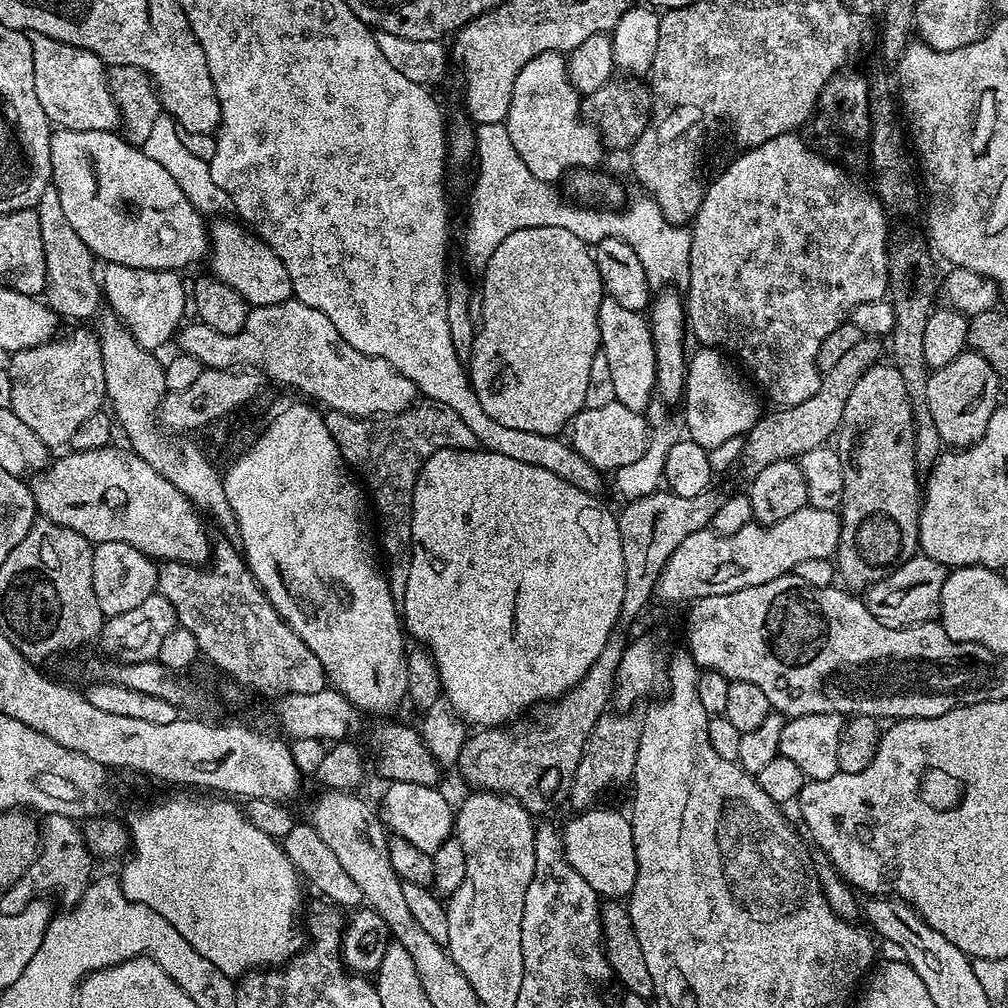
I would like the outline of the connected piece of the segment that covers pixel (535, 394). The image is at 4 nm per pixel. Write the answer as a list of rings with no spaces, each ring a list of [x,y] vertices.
[[[538,226],[526,230],[514,230],[494,250],[494,254],[488,256],[488,261],[483,264],[484,272],[484,297],[480,300],[480,320],[475,329],[473,338],[472,354],[466,361],[466,372],[472,382],[472,392],[478,394],[478,402],[494,422],[502,426],[510,426],[514,430],[526,430],[530,434],[542,434],[543,436],[554,436],[563,433],[571,424],[578,413],[584,409],[586,402],[586,385],[590,379],[590,362],[601,351],[598,308],[602,299],[606,296],[593,249],[578,238],[578,234],[570,234],[570,230],[562,230],[558,226]]]

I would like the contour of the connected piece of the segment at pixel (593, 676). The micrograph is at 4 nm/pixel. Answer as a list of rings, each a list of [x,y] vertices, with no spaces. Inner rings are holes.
[[[622,632],[610,634],[594,666],[565,696],[539,705],[536,720],[540,724],[516,728],[509,736],[504,730],[476,730],[467,737],[455,767],[469,789],[499,793],[516,800],[531,814],[548,812],[567,801],[586,738],[590,738],[590,730],[594,730],[598,718],[605,715],[604,707],[610,704],[614,692],[616,671],[626,647]]]

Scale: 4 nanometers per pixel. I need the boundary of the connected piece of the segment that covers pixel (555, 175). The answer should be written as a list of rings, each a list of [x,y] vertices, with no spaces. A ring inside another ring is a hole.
[[[558,52],[538,54],[514,78],[512,97],[508,103],[506,127],[518,158],[526,162],[526,170],[536,180],[563,181],[573,170],[592,170],[606,155],[602,137],[595,127],[584,123],[580,114],[581,93],[576,92],[568,78],[565,57]]]

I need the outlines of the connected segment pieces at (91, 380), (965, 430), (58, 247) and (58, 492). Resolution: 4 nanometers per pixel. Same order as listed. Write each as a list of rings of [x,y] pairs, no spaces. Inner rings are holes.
[[[84,326],[73,328],[76,329],[65,336],[60,334],[44,344],[11,353],[12,364],[7,365],[12,379],[12,413],[22,418],[52,450],[59,444],[68,446],[78,426],[100,410],[106,400],[106,374],[99,335],[95,331],[87,332]]]
[[[965,350],[954,362],[935,369],[927,381],[927,405],[938,434],[949,449],[959,450],[976,444],[986,434],[990,418],[1001,403],[1000,376],[977,352]]]
[[[53,186],[47,188],[36,204],[38,226],[42,226],[42,246],[46,254],[46,286],[43,299],[57,317],[72,322],[88,322],[102,308],[102,284],[98,279],[98,264],[86,243],[79,238],[77,231],[70,226],[61,207],[58,190]]]
[[[107,446],[100,449],[69,451],[69,456],[60,456],[51,461],[43,472],[31,477],[30,487],[34,494],[37,513],[43,519],[54,522],[58,526],[66,526],[82,538],[91,540],[93,545],[102,542],[126,542],[140,552],[167,562],[177,560],[179,564],[196,564],[209,555],[210,543],[204,528],[200,525],[201,513],[197,505],[192,504],[150,462],[142,462],[138,454],[127,447],[114,448]]]

